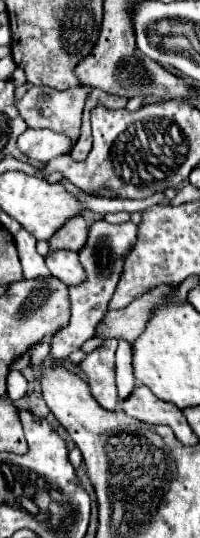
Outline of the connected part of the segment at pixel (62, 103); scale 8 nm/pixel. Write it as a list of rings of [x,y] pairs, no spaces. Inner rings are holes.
[[[34,85],[26,91],[24,99],[20,99],[18,103],[18,111],[24,117],[24,121],[28,123],[28,127],[32,129],[52,129],[56,133],[64,133],[72,139],[72,145],[76,145],[76,139],[80,135],[80,115],[84,109],[84,101],[90,93],[88,85],[78,85],[78,87],[70,87],[68,91],[56,91],[52,87],[40,87]]]

